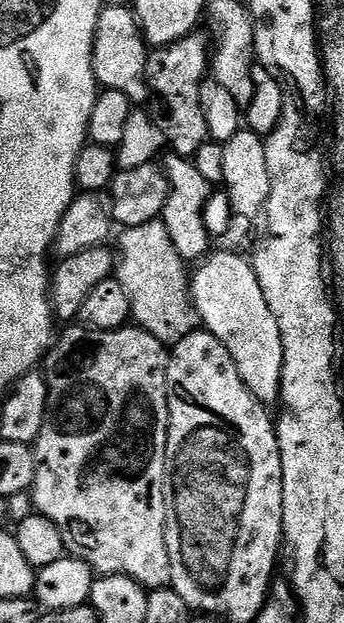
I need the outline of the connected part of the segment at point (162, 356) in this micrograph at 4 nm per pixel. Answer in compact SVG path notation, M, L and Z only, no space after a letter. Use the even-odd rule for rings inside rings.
M78 325L72 331L58 336L51 344L41 367L45 372L49 401L45 413L45 425L33 444L37 461L37 477L29 492L35 502L36 512L44 515L61 533L63 550L70 558L80 559L90 565L96 576L124 575L137 581L142 587L167 587L171 582L169 549L165 541L167 528L167 506L165 505L165 449L167 448L167 426L169 425L169 405L167 404L167 361L168 348L157 337L153 337L138 325L118 327L115 331L97 331L86 325Z

